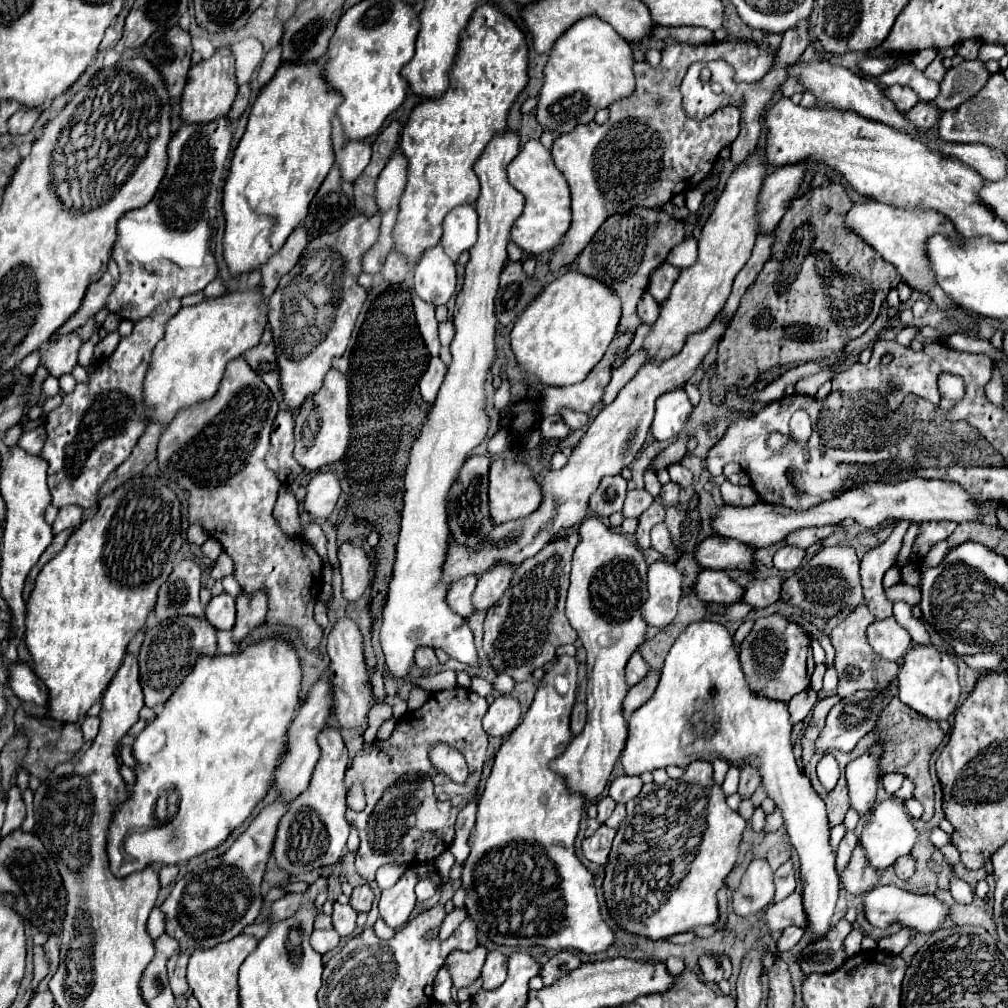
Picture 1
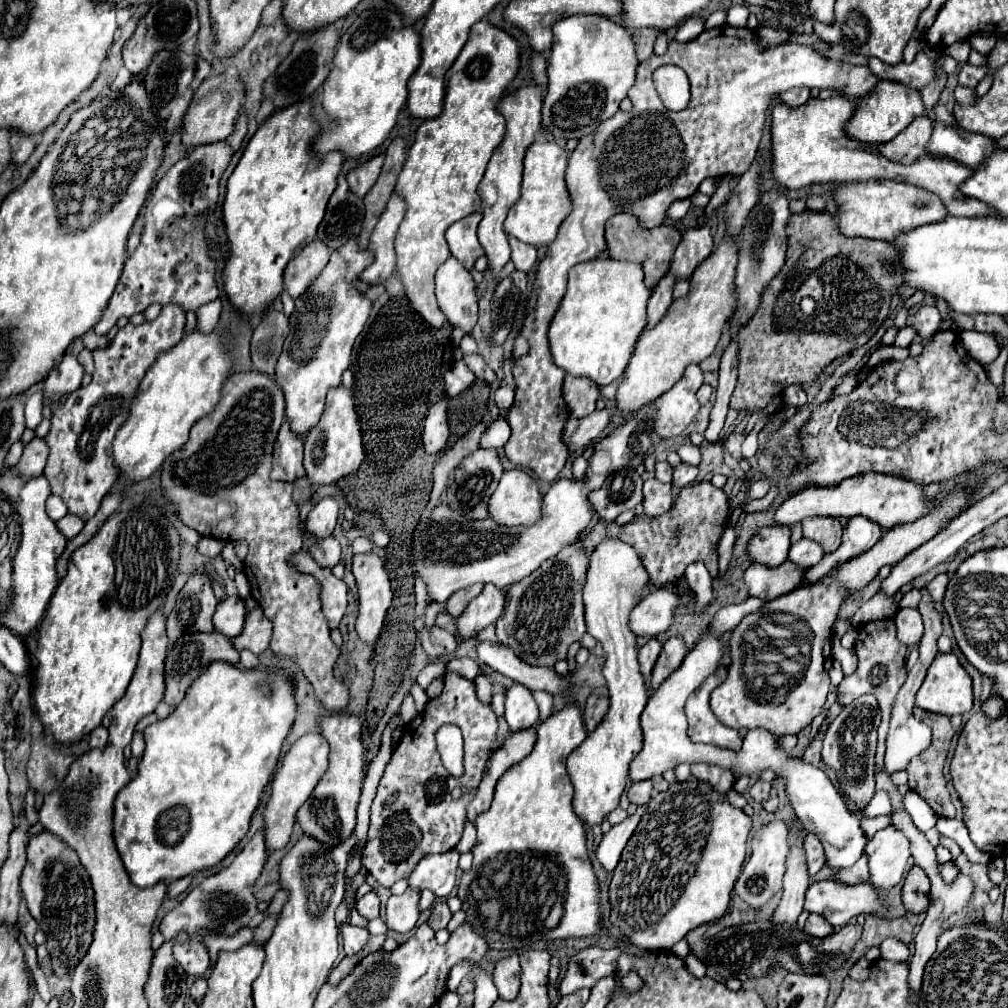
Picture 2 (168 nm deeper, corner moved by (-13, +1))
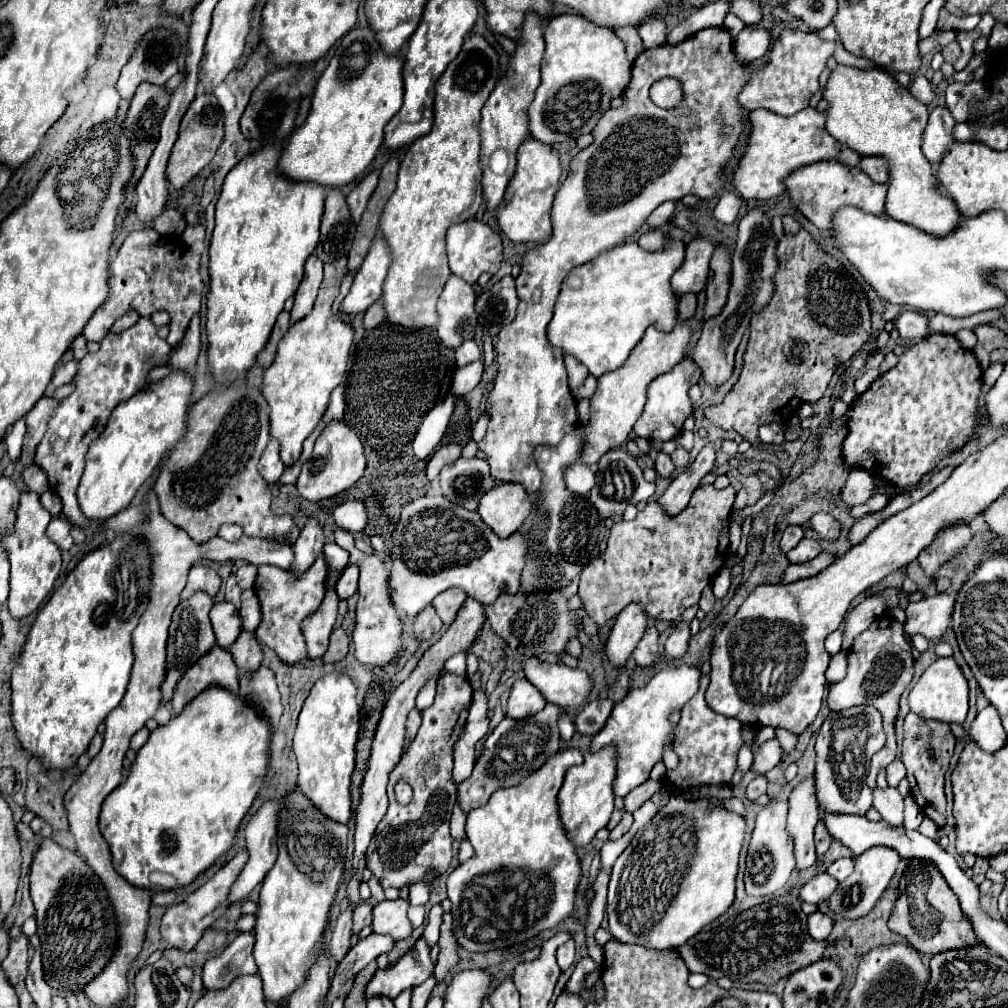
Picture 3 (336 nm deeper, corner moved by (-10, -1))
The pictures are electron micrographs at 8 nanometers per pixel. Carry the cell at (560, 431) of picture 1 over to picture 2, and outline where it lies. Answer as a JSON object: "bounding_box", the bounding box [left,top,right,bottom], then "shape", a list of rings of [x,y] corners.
{"bounding_box":[569,407,613,451],"shape":[[[605,407],[601,411],[591,413],[587,419],[579,419],[579,427],[569,441],[569,451],[577,451],[591,445],[597,439],[597,435],[603,433],[603,429],[609,425],[611,415],[613,415],[613,407]]]}

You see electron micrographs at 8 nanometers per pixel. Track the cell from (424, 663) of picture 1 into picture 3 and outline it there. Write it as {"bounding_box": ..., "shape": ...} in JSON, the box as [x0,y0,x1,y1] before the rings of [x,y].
{"bounding_box":[414,605,442,639],"shape":[[[432,605],[428,609],[422,609],[414,621],[414,635],[420,639],[430,639],[434,633],[438,633],[442,627],[442,621]]]}

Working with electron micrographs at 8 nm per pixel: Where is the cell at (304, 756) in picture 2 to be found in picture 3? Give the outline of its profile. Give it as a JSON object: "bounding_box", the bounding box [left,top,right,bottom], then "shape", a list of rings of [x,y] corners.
{"bounding_box":[228,801,278,907],"shape":[[[266,801],[258,813],[246,825],[246,853],[248,861],[232,885],[228,907],[244,901],[256,885],[262,883],[266,873],[276,861],[276,821],[278,821],[278,801]]]}

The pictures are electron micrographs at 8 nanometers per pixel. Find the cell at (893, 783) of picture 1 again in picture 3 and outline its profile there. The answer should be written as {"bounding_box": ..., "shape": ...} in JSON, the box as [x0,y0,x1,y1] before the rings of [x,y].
{"bounding_box":[886,757,906,787],"shape":[[[900,757],[896,761],[892,761],[892,765],[888,765],[886,771],[888,771],[888,785],[892,785],[892,787],[898,787],[898,783],[906,777],[906,769],[904,769],[904,763]]]}

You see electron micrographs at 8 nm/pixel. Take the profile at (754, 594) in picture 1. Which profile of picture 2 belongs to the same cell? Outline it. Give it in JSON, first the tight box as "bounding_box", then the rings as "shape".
{"bounding_box":[799,517,881,587],"shape":[[[851,517],[847,527],[843,529],[843,543],[837,551],[823,555],[823,559],[805,571],[805,577],[801,581],[799,587],[805,585],[813,585],[821,579],[825,579],[839,563],[853,559],[855,555],[861,555],[865,551],[869,551],[877,541],[881,539],[881,527],[865,517]]]}

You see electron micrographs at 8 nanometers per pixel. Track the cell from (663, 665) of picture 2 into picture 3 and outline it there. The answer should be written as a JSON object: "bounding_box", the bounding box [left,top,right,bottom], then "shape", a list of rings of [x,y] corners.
{"bounding_box":[666,621,690,659],"shape":[[[680,621],[666,639],[666,659],[676,659],[682,657],[688,649],[688,639],[690,639],[690,621]]]}

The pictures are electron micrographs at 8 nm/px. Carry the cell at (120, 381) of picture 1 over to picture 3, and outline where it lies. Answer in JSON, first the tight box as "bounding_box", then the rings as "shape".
{"bounding_box":[36,317,170,527],"shape":[[[140,317],[140,321],[130,329],[122,333],[108,333],[96,353],[84,355],[78,361],[78,373],[72,379],[76,389],[62,399],[52,413],[48,431],[36,451],[36,463],[48,473],[52,491],[58,493],[64,503],[62,513],[72,519],[74,525],[86,527],[90,523],[90,519],[82,515],[76,501],[76,489],[84,473],[84,455],[90,441],[104,429],[114,407],[120,401],[128,401],[128,397],[138,391],[148,371],[156,365],[164,365],[170,351],[170,345],[156,335],[156,325],[150,321],[150,317]]]}

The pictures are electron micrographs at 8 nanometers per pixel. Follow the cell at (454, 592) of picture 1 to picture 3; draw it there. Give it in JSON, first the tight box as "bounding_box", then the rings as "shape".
{"bounding_box":[432,587,468,623],"shape":[[[454,587],[454,589],[446,589],[444,593],[440,593],[440,597],[436,597],[436,601],[432,601],[432,605],[436,607],[436,611],[444,623],[452,623],[466,597],[468,595],[462,589]]]}

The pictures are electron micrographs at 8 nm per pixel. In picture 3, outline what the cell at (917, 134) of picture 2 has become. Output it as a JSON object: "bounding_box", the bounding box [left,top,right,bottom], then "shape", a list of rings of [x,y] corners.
{"bounding_box":[860,157,888,183],"shape":[[[862,157],[860,169],[878,183],[888,183],[888,165],[882,157]]]}

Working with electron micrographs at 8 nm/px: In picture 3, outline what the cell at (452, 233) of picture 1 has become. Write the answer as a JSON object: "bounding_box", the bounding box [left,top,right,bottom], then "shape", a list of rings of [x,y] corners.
{"bounding_box":[446,219,502,285],"shape":[[[468,219],[464,223],[452,225],[446,233],[446,251],[448,251],[448,263],[450,263],[452,275],[462,277],[470,285],[474,285],[482,273],[494,275],[502,263],[500,233],[496,233],[494,229],[490,229],[486,223],[478,219]]]}

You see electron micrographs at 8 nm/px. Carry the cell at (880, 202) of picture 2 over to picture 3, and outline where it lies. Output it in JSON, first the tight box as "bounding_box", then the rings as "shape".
{"bounding_box":[784,161,888,229],"shape":[[[818,161],[816,165],[796,169],[796,173],[792,173],[792,177],[788,177],[788,181],[784,183],[788,185],[790,203],[818,229],[830,229],[832,215],[842,205],[852,205],[872,215],[884,215],[884,199],[886,199],[888,187],[874,183],[858,167],[848,167],[838,161]]]}

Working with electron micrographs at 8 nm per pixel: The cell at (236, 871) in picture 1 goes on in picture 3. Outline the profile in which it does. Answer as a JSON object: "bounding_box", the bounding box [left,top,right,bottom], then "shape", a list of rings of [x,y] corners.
{"bounding_box":[160,851,248,953],"shape":[[[244,851],[236,853],[210,881],[206,881],[202,887],[198,887],[186,901],[178,903],[178,905],[172,905],[164,917],[162,917],[162,927],[160,927],[160,933],[162,933],[162,941],[168,943],[168,945],[174,945],[178,951],[182,953],[190,953],[194,949],[194,945],[198,943],[198,939],[202,937],[204,929],[210,927],[218,917],[222,917],[226,913],[226,905],[228,905],[228,893],[230,893],[230,887],[232,883],[236,881],[236,875],[242,871],[244,863],[246,863],[248,855]]]}

